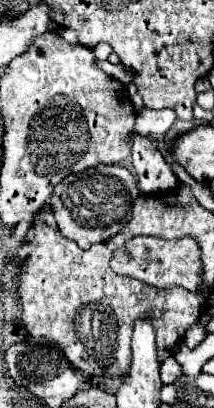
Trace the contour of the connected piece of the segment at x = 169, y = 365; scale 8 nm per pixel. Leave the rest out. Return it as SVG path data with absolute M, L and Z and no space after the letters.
M171 357L161 363L161 381L163 383L173 383L181 375L181 365Z

